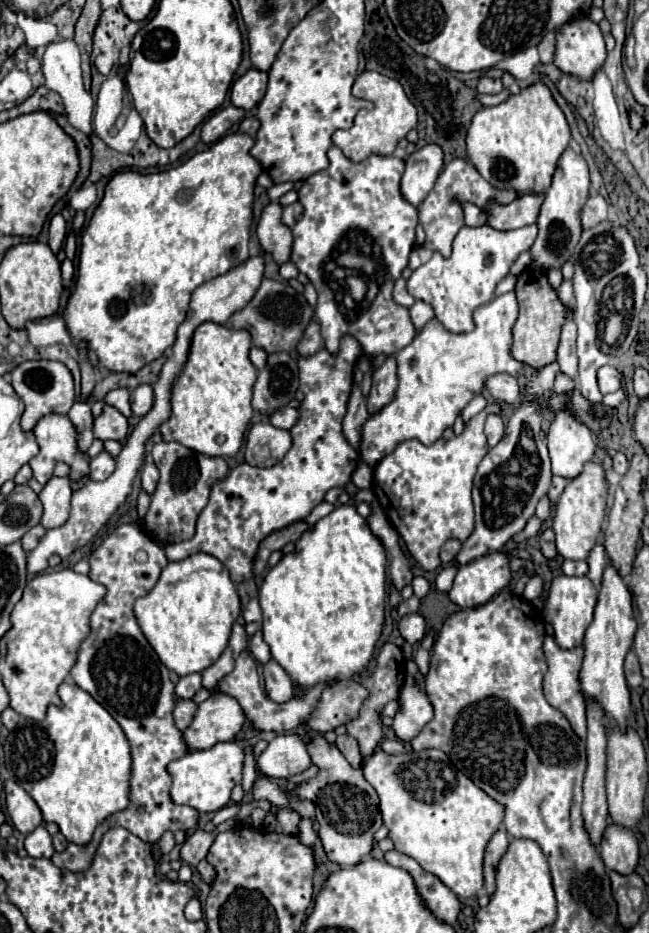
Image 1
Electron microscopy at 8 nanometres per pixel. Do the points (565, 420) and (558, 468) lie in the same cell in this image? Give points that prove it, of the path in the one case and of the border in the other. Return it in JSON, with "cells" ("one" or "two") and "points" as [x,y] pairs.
{"cells":"one","points":[[570,444]]}

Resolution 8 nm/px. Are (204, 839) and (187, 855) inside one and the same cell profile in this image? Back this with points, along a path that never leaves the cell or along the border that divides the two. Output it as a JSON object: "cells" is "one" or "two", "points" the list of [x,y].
{"cells":"one","points":[[196,842]]}

